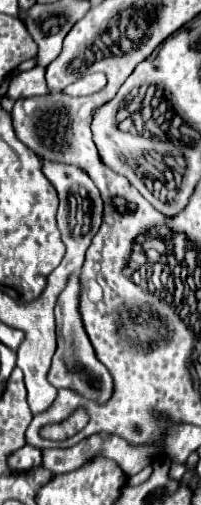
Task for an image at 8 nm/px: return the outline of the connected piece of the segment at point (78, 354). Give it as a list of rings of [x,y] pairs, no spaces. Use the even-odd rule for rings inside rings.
[[[73,274],[67,282],[67,288],[61,292],[57,306],[55,306],[57,352],[53,356],[53,364],[47,372],[47,380],[55,388],[71,388],[91,400],[105,402],[113,392],[113,380],[111,380],[109,370],[97,360],[95,350],[87,338],[87,332],[83,328],[83,322],[81,322],[81,316],[77,310],[77,298],[79,298],[79,278],[77,278],[77,274]]]

